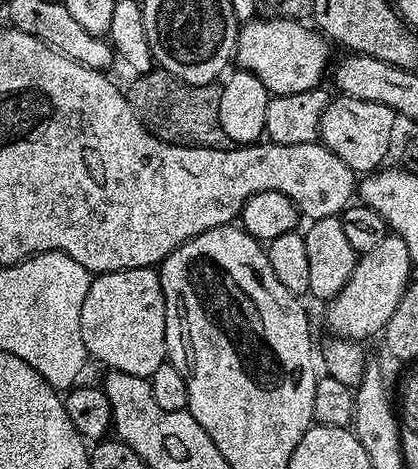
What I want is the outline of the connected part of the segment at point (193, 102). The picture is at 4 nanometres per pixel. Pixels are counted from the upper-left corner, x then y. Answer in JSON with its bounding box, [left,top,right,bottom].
[127,70,231,148]

